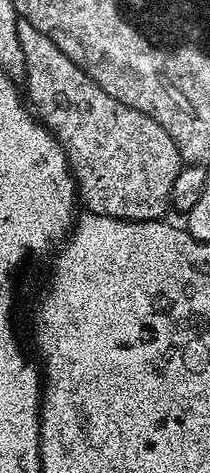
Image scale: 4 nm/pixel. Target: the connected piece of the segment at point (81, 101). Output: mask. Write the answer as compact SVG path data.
M19 19L18 32L20 33L20 49L24 49L24 65L26 66L25 94L32 104L33 110L42 122L46 124L46 128L58 138L59 145L64 149L66 159L70 163L70 170L74 173L74 181L80 196L81 206L83 208L86 207L85 210L92 215L116 217L117 219L127 219L128 221L148 221L149 219L163 218L167 214L165 211L169 212L171 210L176 177L182 172L184 166L184 160L182 154L178 152L176 141L155 119L140 113L136 109L132 109L128 105L124 105L120 101L116 101L116 97L104 93L104 89L100 89L100 85L96 85L96 81L92 81L92 77L88 77L88 73L84 69L80 69L80 65L76 65L76 61L72 61L72 57L68 57L68 53L60 50L56 45L56 41L52 41L44 33L40 33L40 29L36 29L36 25L28 25L26 19Z

